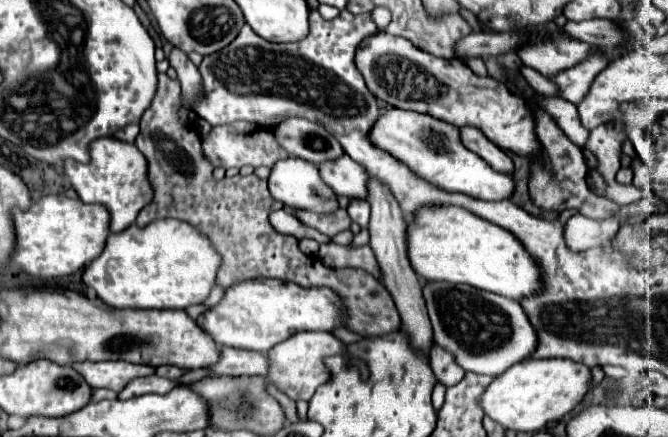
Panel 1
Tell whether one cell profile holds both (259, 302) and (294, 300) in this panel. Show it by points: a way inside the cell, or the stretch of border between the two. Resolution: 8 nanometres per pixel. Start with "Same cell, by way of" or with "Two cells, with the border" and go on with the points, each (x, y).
Same cell, by way of (277, 301)

